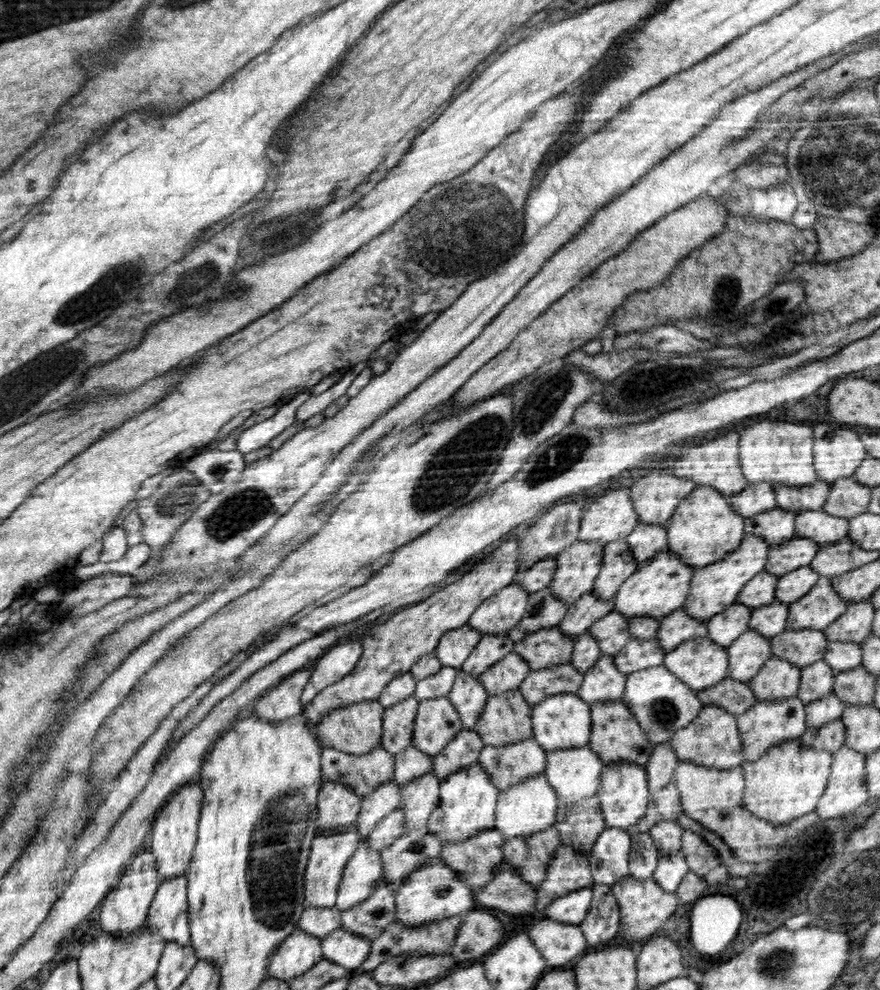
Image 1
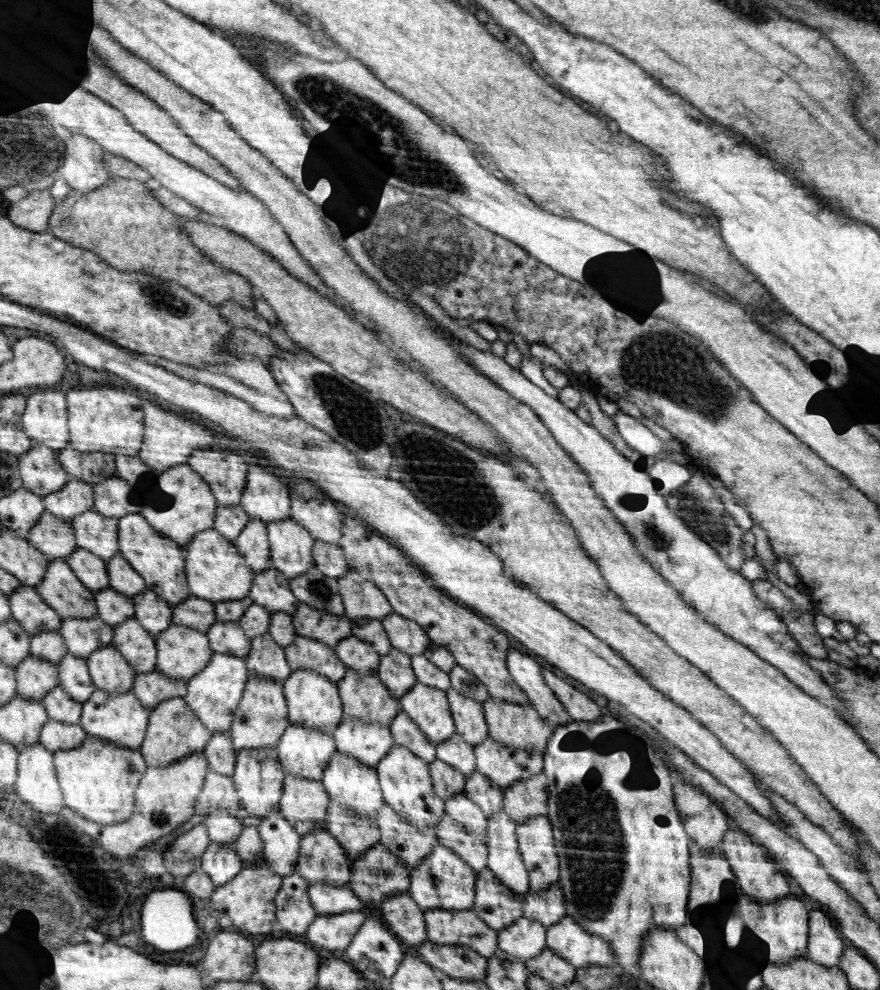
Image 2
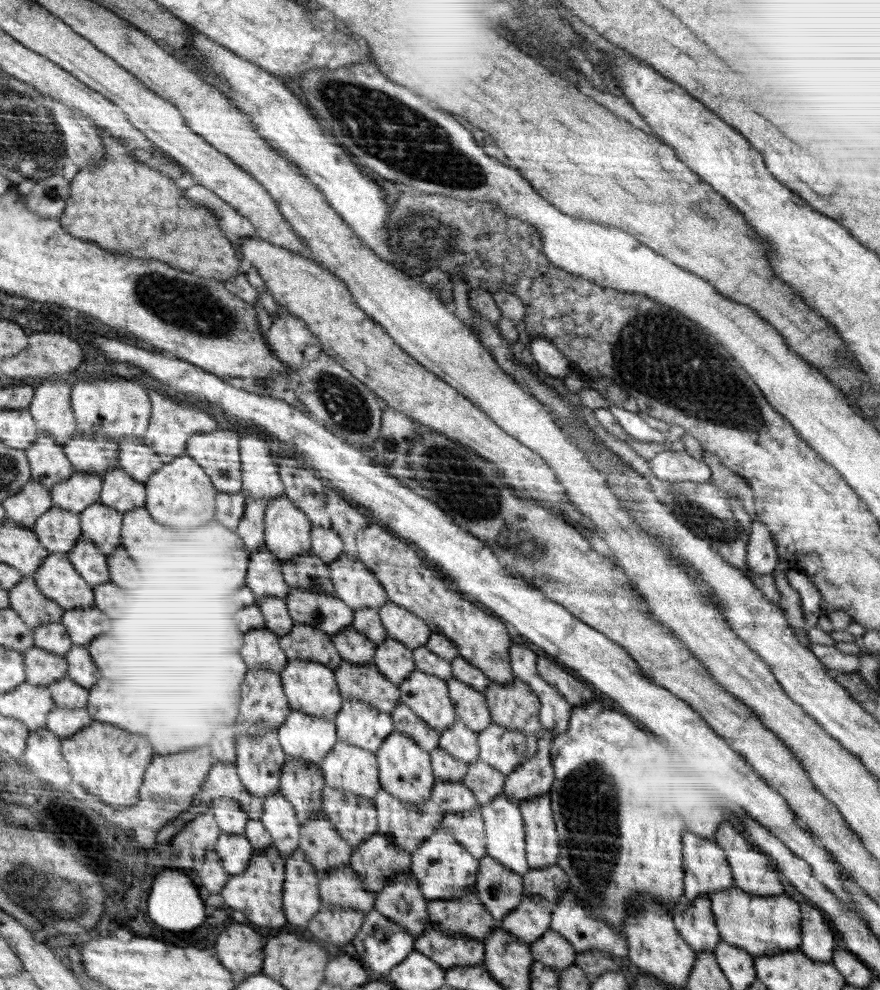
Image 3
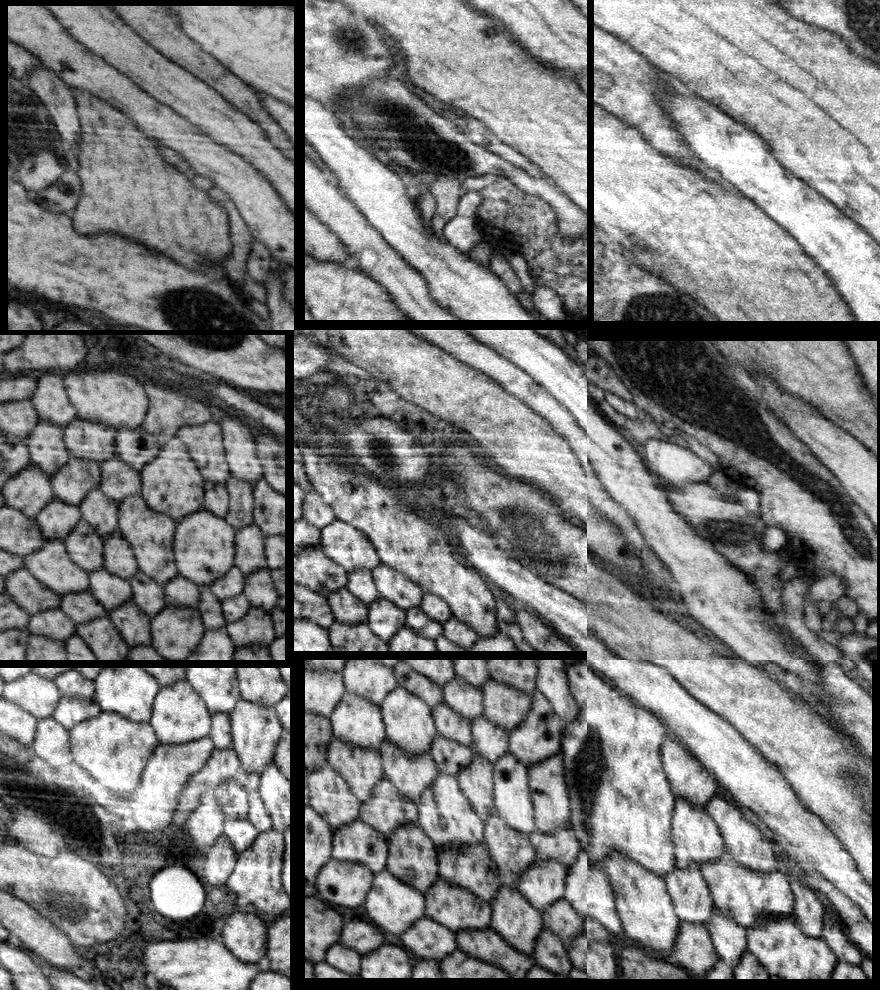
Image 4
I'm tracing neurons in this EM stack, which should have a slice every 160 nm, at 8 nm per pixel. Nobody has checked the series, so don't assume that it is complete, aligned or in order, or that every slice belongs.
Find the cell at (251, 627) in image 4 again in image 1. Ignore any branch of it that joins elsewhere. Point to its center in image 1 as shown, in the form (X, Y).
(603, 683)

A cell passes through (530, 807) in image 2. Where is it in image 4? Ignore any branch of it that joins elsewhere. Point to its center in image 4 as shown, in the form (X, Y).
(539, 737)

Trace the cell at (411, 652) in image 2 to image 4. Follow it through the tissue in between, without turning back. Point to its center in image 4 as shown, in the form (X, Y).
(391, 584)

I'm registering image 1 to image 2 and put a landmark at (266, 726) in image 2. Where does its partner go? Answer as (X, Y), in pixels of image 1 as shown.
(611, 730)

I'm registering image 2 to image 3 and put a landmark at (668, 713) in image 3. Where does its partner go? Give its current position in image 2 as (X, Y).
(671, 713)

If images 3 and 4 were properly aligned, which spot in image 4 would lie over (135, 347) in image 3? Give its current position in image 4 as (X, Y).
(130, 353)

